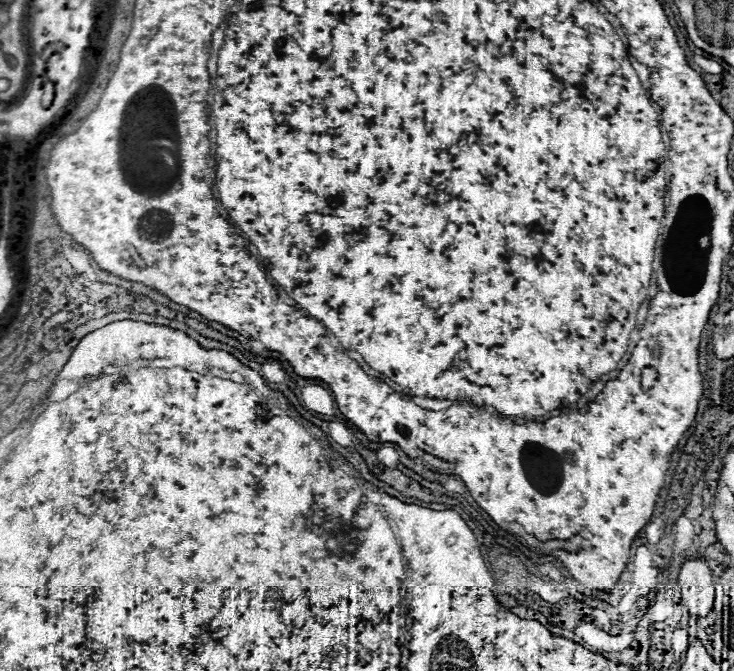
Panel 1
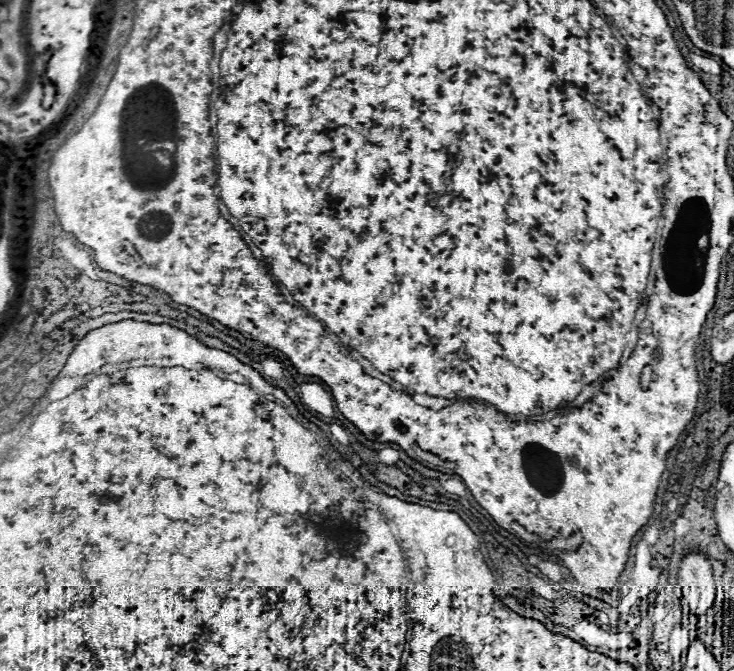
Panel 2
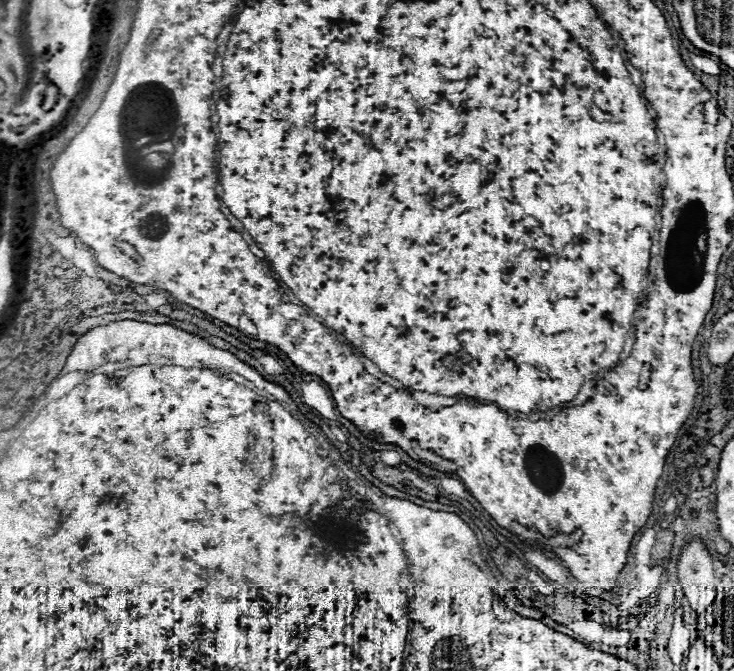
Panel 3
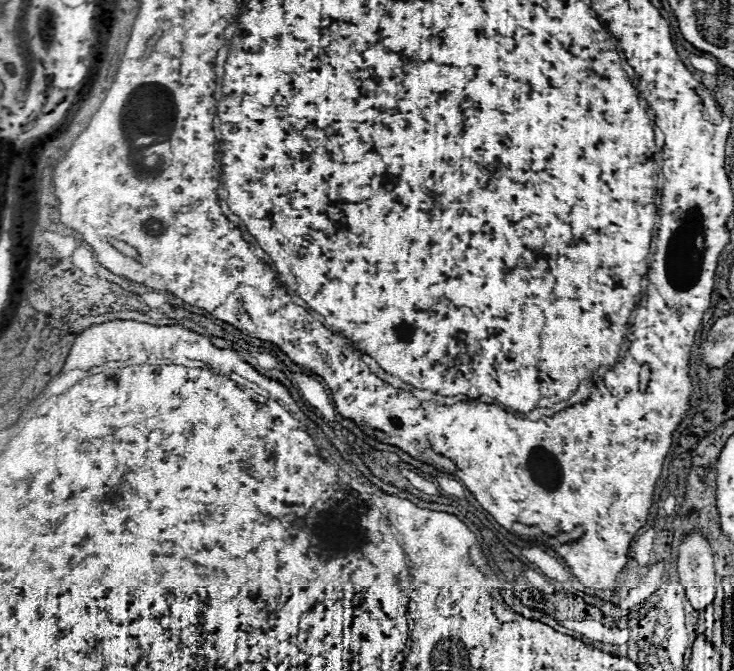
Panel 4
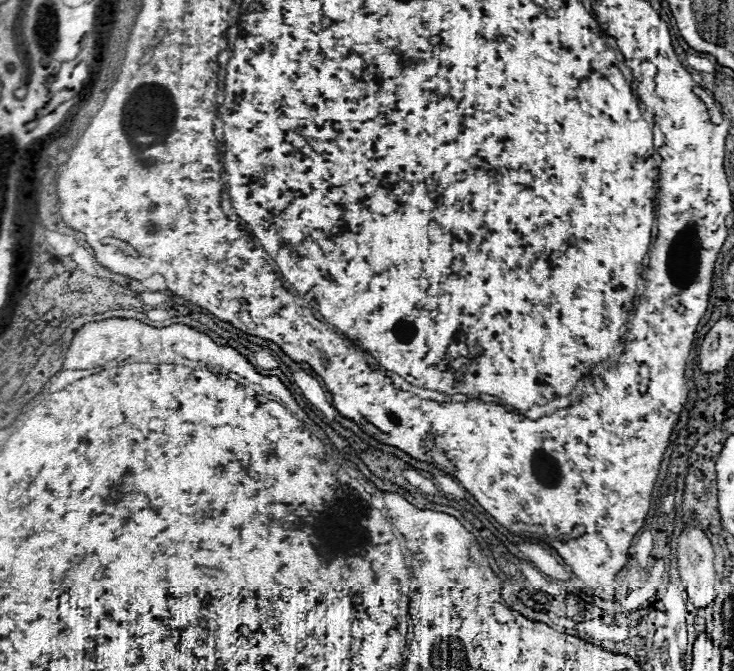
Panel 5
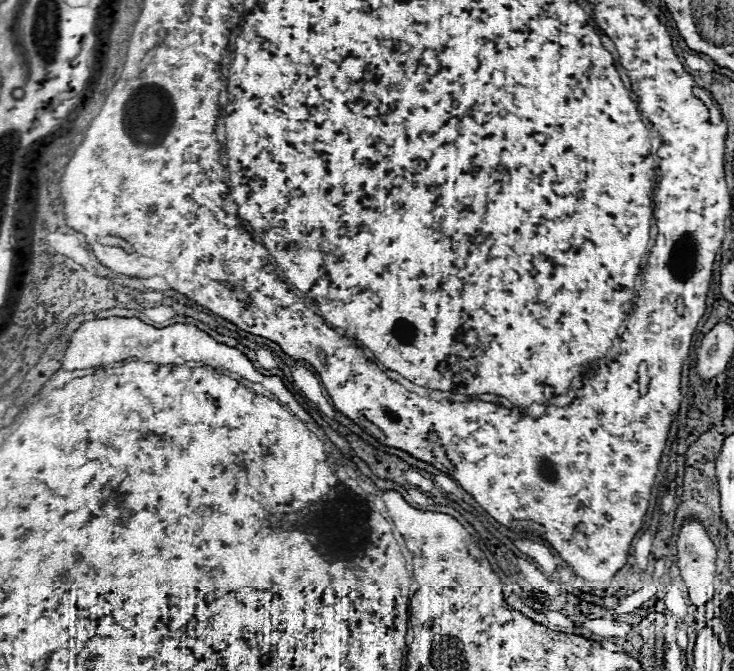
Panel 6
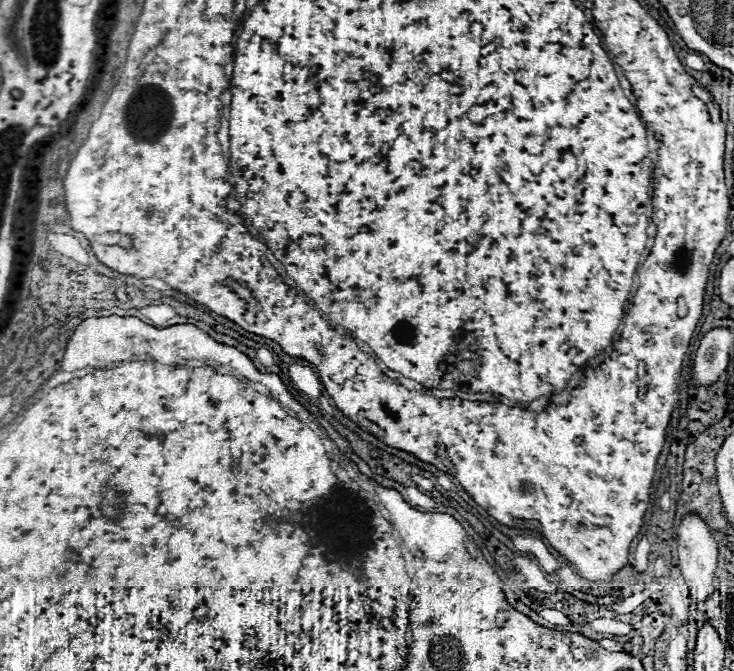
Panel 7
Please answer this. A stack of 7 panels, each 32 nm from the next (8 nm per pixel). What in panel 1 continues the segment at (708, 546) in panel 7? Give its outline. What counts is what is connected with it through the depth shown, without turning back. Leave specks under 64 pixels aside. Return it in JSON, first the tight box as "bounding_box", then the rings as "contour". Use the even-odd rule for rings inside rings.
{"bounding_box":[678,560,714,618],"contour":[[[686,560],[678,574],[678,588],[692,618],[704,618],[714,604],[714,584],[704,560]]]}

